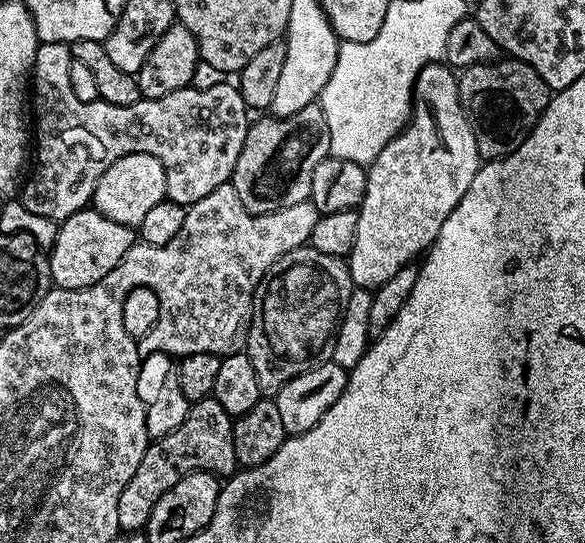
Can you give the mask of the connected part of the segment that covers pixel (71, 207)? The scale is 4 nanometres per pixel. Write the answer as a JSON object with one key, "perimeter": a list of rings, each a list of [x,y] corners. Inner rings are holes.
{"perimeter":[[[42,42],[31,67],[33,163],[19,192],[19,199],[27,210],[56,222],[66,220],[88,207],[94,199],[96,183],[113,161],[135,153],[153,154],[153,158],[165,166],[167,199],[174,204],[190,206],[201,202],[205,194],[213,194],[217,186],[230,181],[237,166],[237,154],[241,154],[241,146],[245,146],[245,134],[249,127],[248,106],[234,83],[211,84],[208,88],[188,86],[173,90],[173,94],[165,94],[165,98],[153,98],[151,101],[140,98],[133,102],[133,106],[107,104],[101,99],[86,104],[73,94],[73,86],[69,86],[71,62],[70,44]]]}

